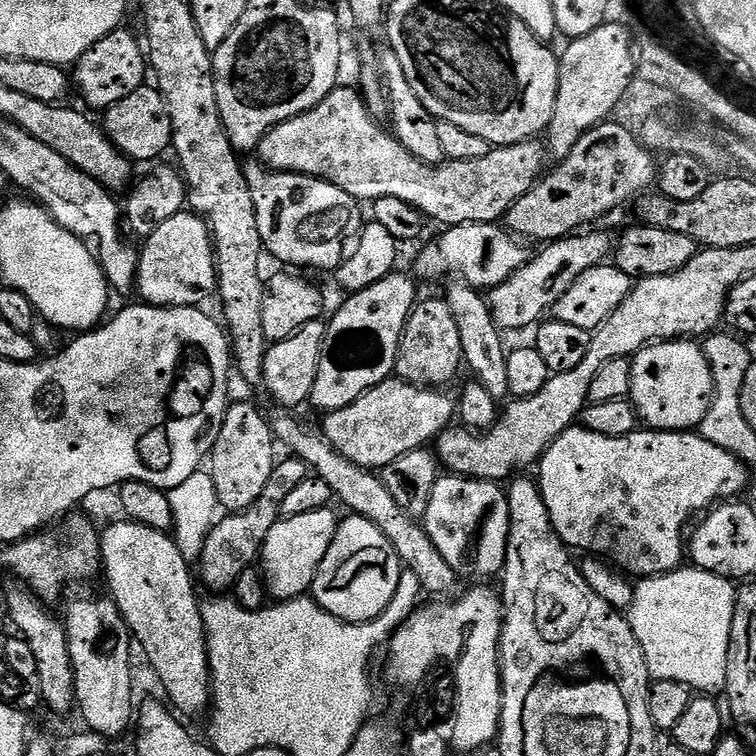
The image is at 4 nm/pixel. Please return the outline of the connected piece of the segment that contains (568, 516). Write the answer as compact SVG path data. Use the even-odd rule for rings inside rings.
M583 426L567 428L540 457L538 461L539 468L538 483L540 485L540 493L546 502L546 510L550 514L550 522L554 526L554 530L561 542L569 549L577 550L576 548L581 548L582 551L588 552L584 554L591 554L596 558L607 557L617 569L623 570L628 574L633 572L636 578L661 576L667 572L675 572L677 568L681 567L686 560L686 533L693 523L692 516L697 515L696 517L699 517L701 514L707 513L713 506L739 497L741 495L740 491L748 484L748 474L750 474L750 468L743 461L739 460L734 454L722 449L722 447L716 446L714 442L708 441L696 430L682 432L637 430L625 436L610 438L602 434L594 434L589 428Z

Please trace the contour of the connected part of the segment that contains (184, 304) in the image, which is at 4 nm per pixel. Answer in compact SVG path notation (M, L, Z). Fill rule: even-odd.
M185 210L174 214L174 218L162 222L154 234L150 234L144 241L144 249L139 249L140 264L136 267L136 292L139 299L154 308L195 308L203 305L203 300L213 299L218 288L216 274L216 246L212 243L212 233L208 231L208 224L203 216Z

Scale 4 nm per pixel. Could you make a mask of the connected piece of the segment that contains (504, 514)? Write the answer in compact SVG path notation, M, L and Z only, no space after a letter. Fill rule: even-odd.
M441 475L430 490L430 506L422 523L430 542L446 558L457 577L477 576L484 582L487 576L499 577L506 562L510 510L507 491L491 480L475 480L472 476ZM468 552L476 552L476 560L464 560Z

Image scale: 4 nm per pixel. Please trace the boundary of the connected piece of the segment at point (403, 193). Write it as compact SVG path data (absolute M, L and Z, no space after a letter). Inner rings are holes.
M337 86L306 114L271 128L260 139L259 163L273 172L299 172L329 180L357 202L402 198L425 217L433 216L440 226L503 221L512 204L530 191L545 171L546 148L536 140L496 146L486 158L470 162L424 164L406 151L395 135L384 133L376 125L379 123L369 114L363 95L355 87L344 87Z

